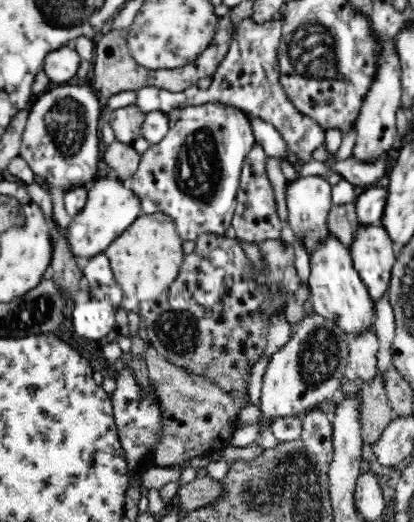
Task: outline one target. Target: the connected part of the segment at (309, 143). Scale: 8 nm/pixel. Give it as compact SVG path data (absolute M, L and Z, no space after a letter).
M248 17L234 29L228 54L211 76L212 81L208 88L199 91L195 87L189 87L181 92L171 92L157 87L142 87L136 91L135 105L144 113L160 110L168 114L172 109L194 107L194 105L198 107L202 103L219 101L250 112L252 116L271 124L279 132L279 136L287 143L289 151L297 157L295 170L305 171L307 163L312 160L312 151L324 147L327 131L314 122L314 119L299 112L280 84L278 45L281 32L281 21L274 19L258 24Z

